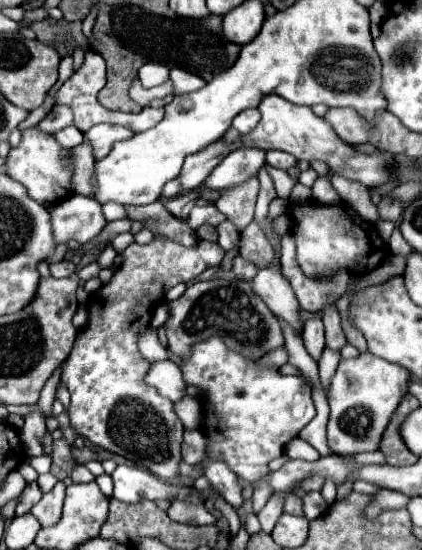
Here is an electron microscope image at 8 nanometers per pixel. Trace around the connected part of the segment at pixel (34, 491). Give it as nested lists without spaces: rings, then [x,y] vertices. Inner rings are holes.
[[[33,481],[33,483],[27,483],[27,487],[25,487],[25,491],[21,493],[21,499],[19,499],[19,505],[17,505],[17,515],[25,515],[25,513],[29,513],[31,511],[31,507],[37,503],[41,499],[41,491],[39,491],[39,487],[37,487],[37,481]]]

